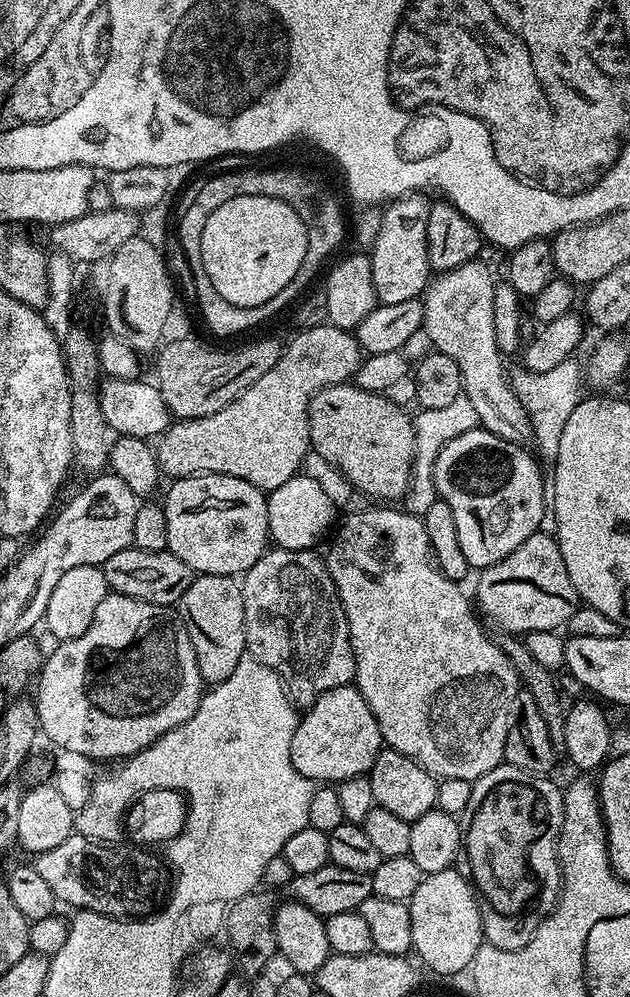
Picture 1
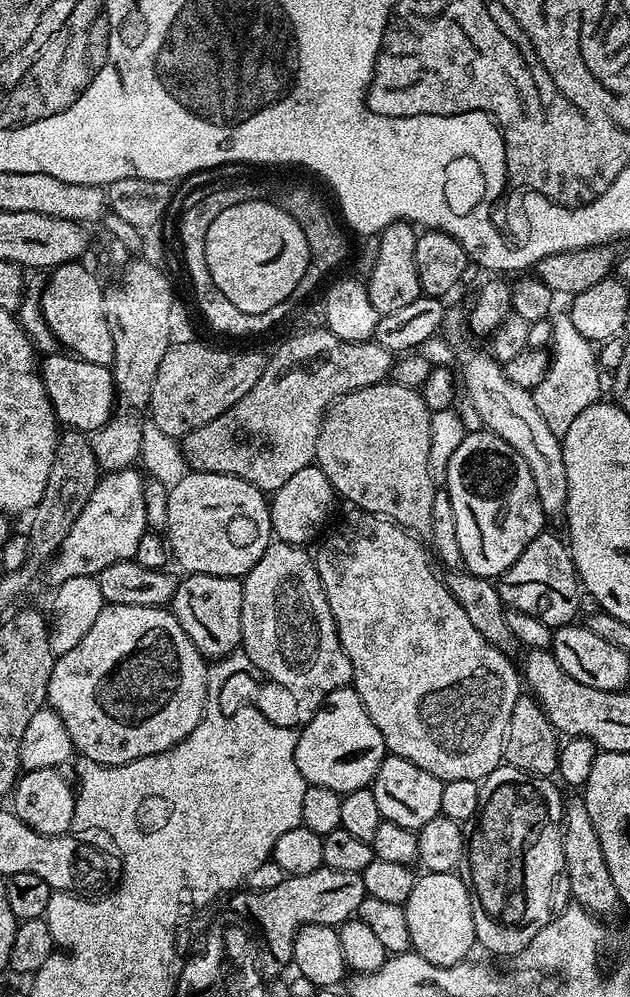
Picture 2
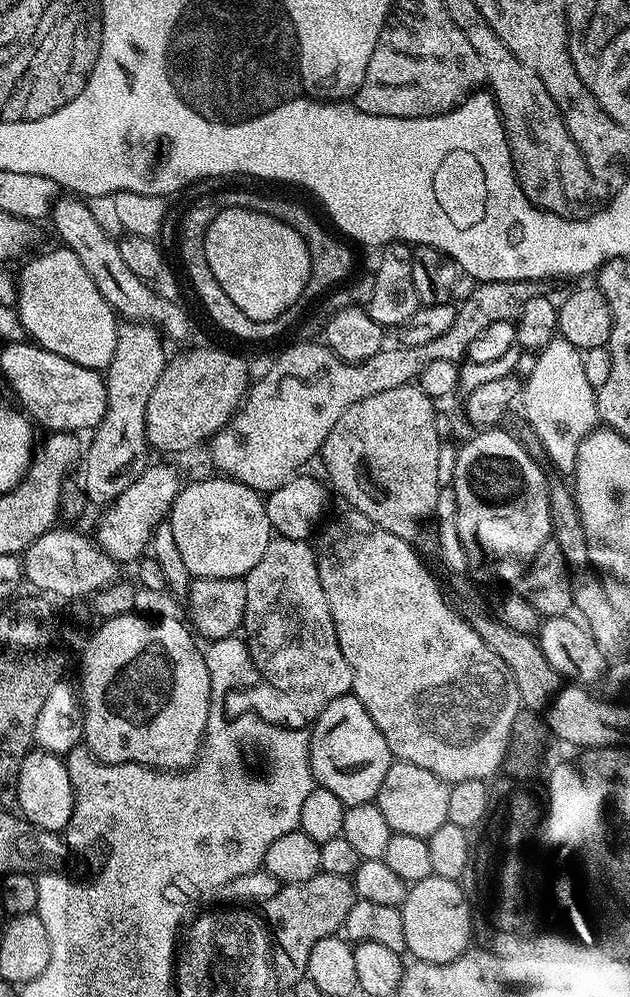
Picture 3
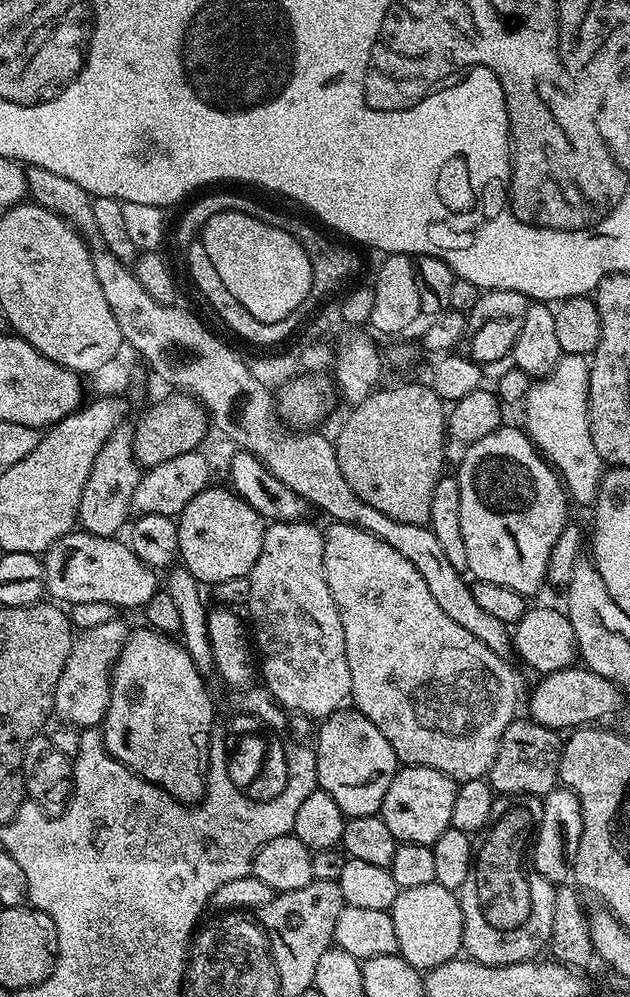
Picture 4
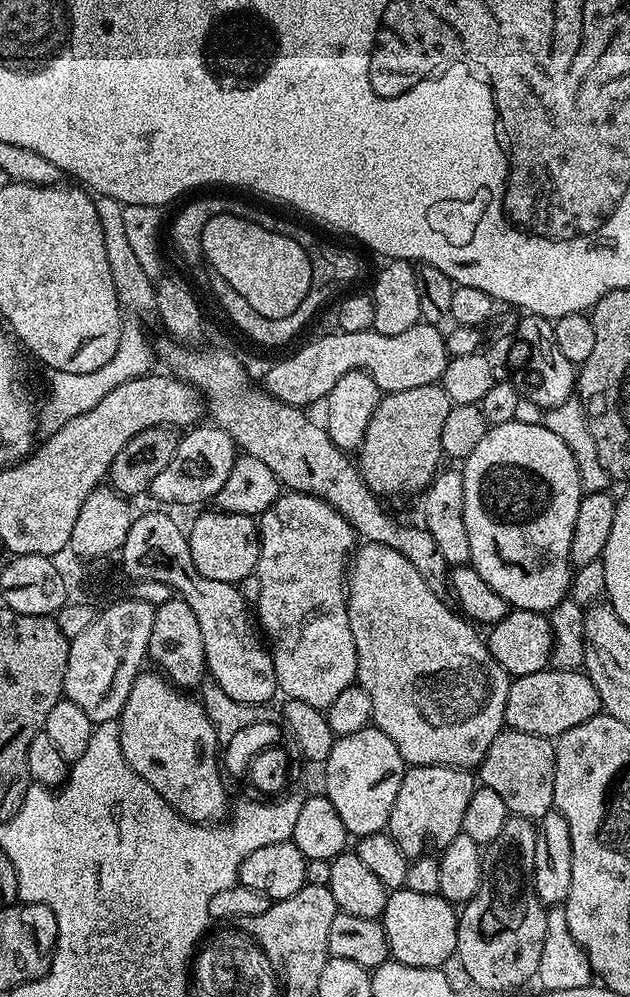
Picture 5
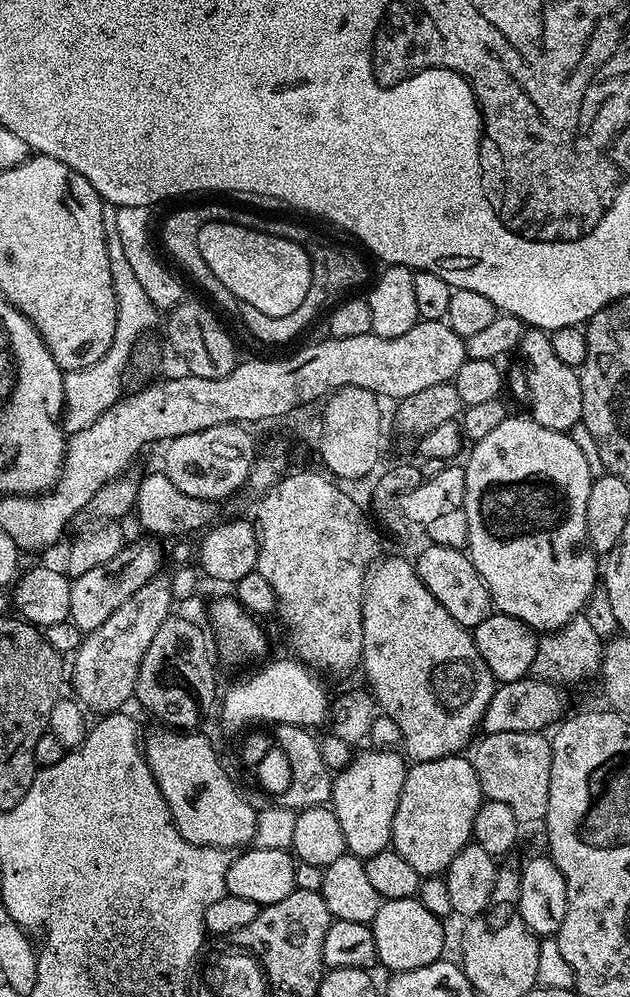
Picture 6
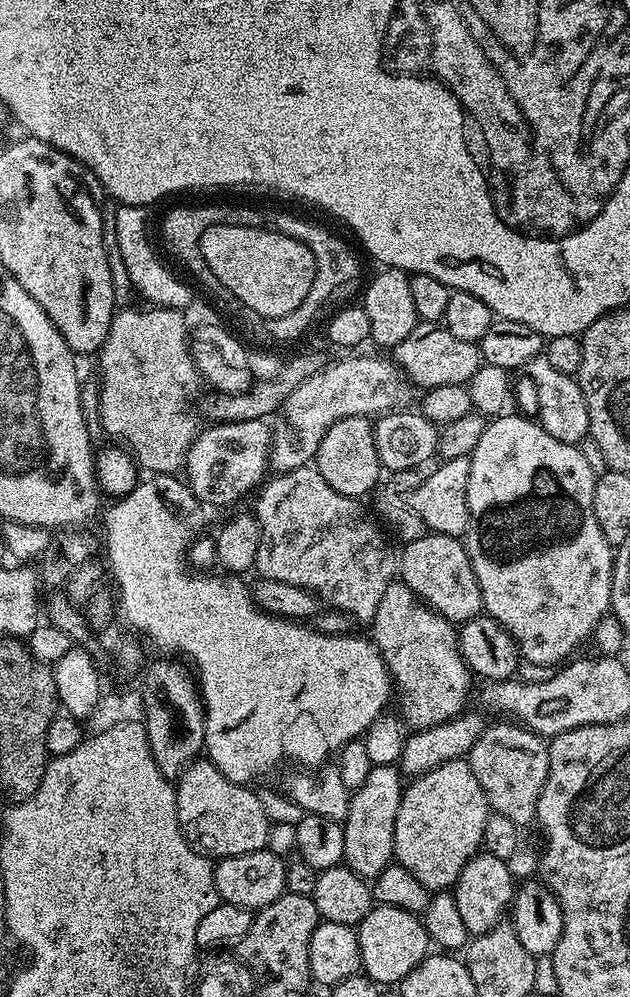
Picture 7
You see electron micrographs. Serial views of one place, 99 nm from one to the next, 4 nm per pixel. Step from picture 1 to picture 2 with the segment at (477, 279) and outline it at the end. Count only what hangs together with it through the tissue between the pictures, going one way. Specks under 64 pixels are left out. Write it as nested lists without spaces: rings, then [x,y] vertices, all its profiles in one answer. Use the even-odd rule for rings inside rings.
[[[487,351],[465,358],[464,388],[468,391],[467,403],[481,416],[483,427],[514,446],[514,450],[526,458],[530,474],[534,474],[534,490],[545,517],[563,517],[566,510],[566,462],[562,440],[546,424],[535,405],[533,393],[510,382],[502,364]]]

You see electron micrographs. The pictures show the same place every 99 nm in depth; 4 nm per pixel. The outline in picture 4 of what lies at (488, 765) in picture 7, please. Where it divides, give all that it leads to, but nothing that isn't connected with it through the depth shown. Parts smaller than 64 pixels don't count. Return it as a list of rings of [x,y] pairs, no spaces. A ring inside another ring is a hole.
[[[531,718],[512,720],[502,734],[498,754],[486,777],[493,793],[505,796],[544,797],[546,793],[557,787],[560,779],[561,747],[562,736],[557,729],[537,724]]]

